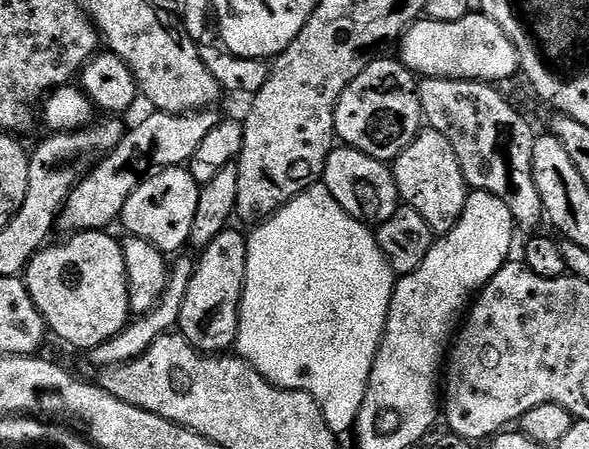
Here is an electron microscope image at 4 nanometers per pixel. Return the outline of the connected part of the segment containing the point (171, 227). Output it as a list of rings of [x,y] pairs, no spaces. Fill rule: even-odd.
[[[186,166],[164,167],[146,176],[123,206],[121,223],[127,226],[126,234],[149,241],[168,257],[182,252],[191,238],[200,186]]]

